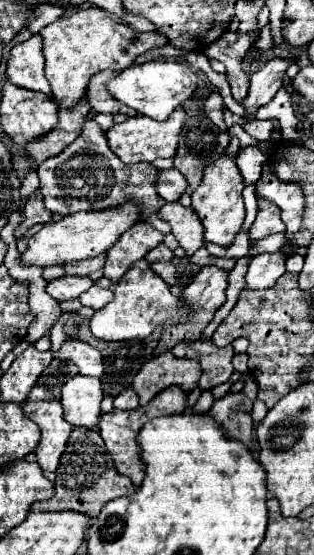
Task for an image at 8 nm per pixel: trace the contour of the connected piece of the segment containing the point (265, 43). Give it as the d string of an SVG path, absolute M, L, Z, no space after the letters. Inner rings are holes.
M270 24L266 25L260 33L260 37L256 42L256 46L260 50L268 50L274 48L274 43L272 40L271 32L270 32Z

